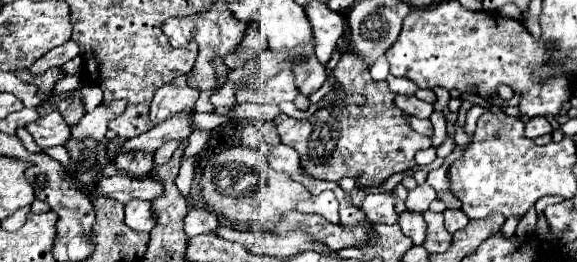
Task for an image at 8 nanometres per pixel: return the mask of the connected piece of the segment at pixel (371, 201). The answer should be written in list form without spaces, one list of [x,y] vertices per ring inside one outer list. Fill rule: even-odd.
[[[369,194],[363,200],[361,210],[365,212],[367,220],[373,222],[383,222],[383,224],[395,224],[397,222],[397,212],[393,208],[393,196],[389,194]]]

